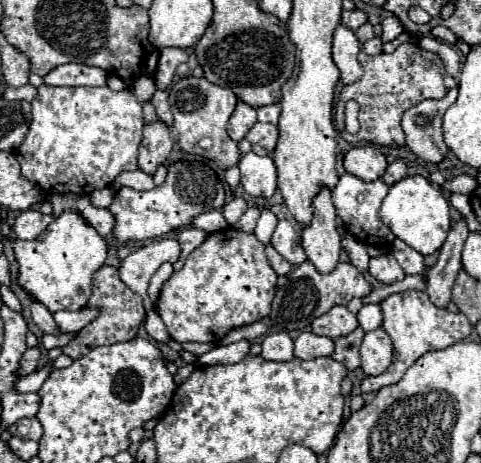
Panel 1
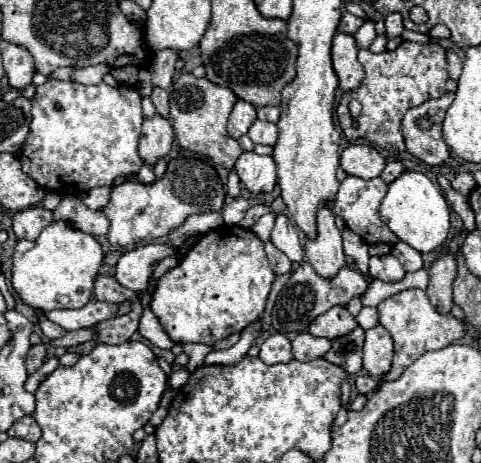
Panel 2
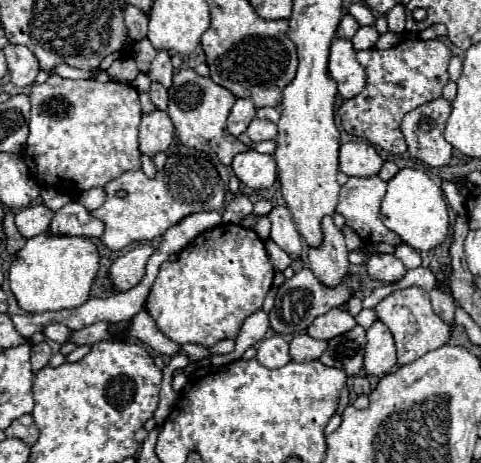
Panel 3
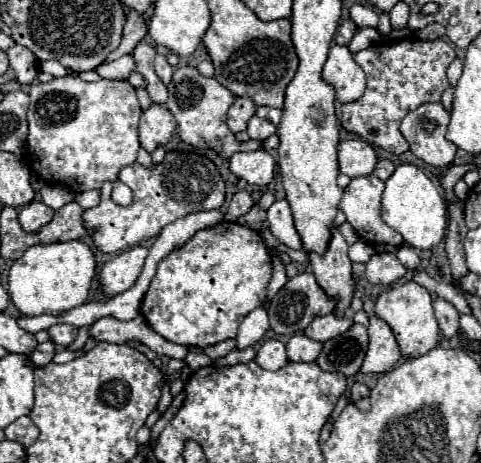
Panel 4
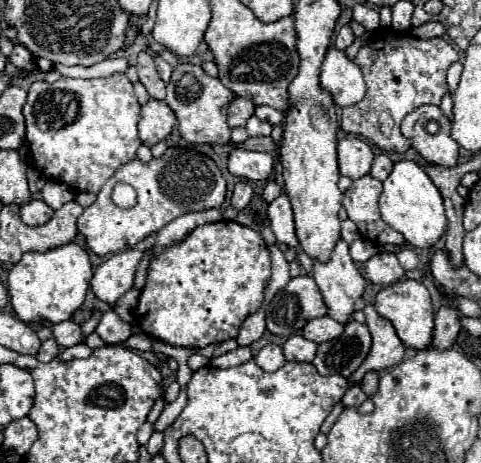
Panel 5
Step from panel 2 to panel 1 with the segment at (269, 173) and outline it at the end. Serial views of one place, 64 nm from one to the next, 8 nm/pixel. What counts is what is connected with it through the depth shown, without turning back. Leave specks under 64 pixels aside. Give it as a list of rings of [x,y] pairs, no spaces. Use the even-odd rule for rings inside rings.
[[[248,152],[238,162],[240,184],[250,196],[270,198],[276,190],[276,166],[270,156],[258,156]]]

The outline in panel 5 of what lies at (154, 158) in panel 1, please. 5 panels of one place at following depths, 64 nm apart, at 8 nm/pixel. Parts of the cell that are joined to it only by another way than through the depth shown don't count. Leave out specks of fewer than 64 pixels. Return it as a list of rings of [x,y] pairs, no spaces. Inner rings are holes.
[[[150,98],[140,112],[140,122],[138,122],[140,140],[146,146],[154,146],[156,142],[164,140],[170,134],[174,124],[176,124],[176,116],[172,108],[162,100]]]

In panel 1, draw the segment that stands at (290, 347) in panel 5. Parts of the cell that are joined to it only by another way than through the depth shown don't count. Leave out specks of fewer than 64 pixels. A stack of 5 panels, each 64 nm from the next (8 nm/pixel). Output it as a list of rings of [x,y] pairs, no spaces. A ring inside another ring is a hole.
[[[302,332],[294,340],[294,356],[300,360],[312,360],[318,356],[330,356],[334,342],[328,336],[316,336],[312,332]]]

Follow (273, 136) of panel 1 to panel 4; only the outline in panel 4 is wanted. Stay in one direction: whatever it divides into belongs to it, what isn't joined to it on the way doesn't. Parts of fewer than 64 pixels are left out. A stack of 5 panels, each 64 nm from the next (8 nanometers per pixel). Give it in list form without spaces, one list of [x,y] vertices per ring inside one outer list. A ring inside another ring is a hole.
[[[252,116],[250,122],[248,122],[248,128],[246,128],[248,136],[250,138],[256,138],[256,140],[266,140],[268,136],[272,136],[276,132],[276,126],[268,120],[260,120],[258,116]]]

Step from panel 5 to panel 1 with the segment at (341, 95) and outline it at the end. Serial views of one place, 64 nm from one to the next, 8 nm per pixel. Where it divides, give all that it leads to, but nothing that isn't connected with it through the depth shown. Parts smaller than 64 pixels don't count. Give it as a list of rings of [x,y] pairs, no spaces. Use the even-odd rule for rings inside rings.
[[[342,24],[334,32],[334,44],[332,44],[332,58],[334,64],[340,70],[340,80],[342,84],[354,84],[362,78],[362,66],[358,62],[358,52],[360,52],[360,42],[356,34],[350,28],[344,28]]]

